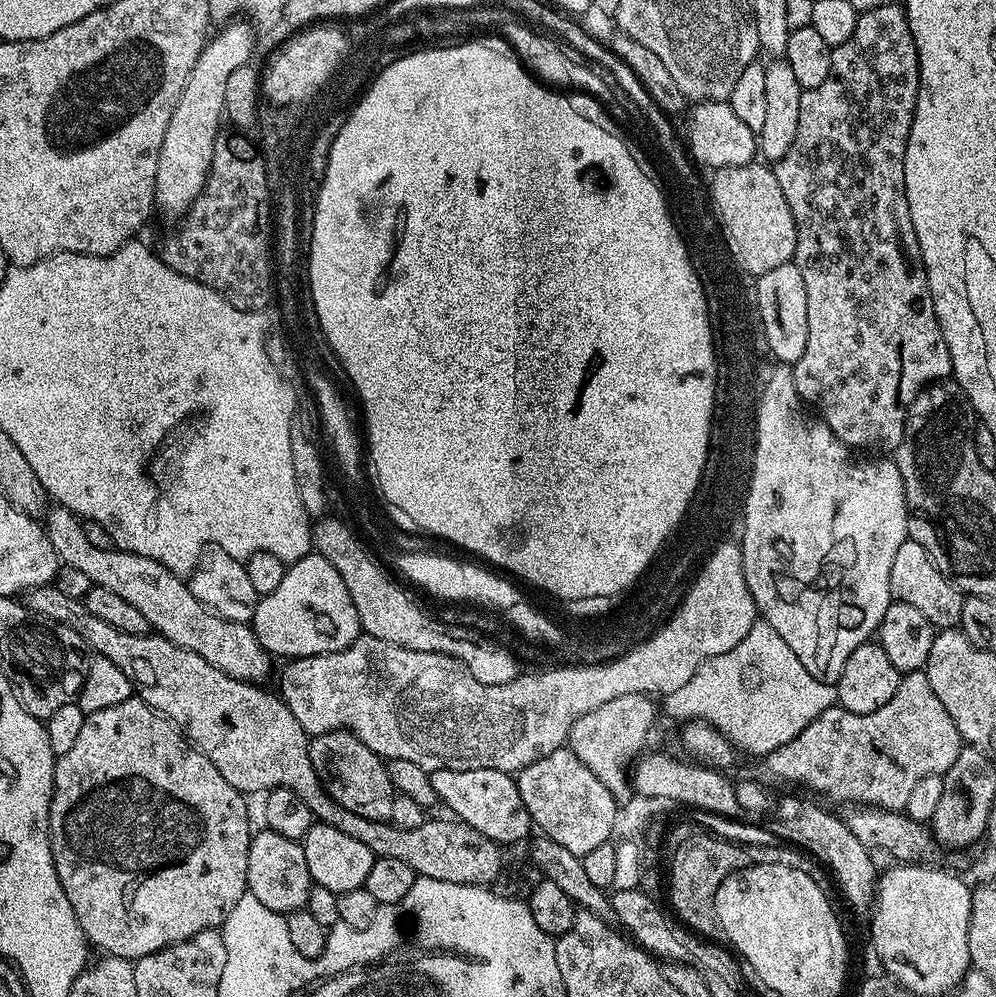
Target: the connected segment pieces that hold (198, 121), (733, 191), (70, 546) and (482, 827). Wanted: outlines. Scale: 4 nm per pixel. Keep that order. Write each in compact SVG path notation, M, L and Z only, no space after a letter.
M228 22L223 25L220 33L213 35L207 41L198 54L198 62L194 62L194 70L190 70L190 78L186 78L186 86L174 106L174 114L170 114L170 126L166 126L166 138L162 138L162 150L158 154L158 170L156 171L156 202L155 207L160 208L168 216L183 217L188 208L202 194L206 186L208 171L214 158L214 150L218 147L216 135L220 132L220 120L225 119L224 103L226 102L226 82L238 66L249 63L253 59L252 47L256 40L252 37L251 23L236 24L237 22Z
M753 162L718 168L711 176L712 208L721 222L726 246L737 258L741 271L755 278L789 263L796 254L796 227L775 171L767 163Z
M49 507L42 523L44 532L50 538L50 546L54 546L54 554L58 554L61 564L74 566L84 572L95 587L111 590L130 602L130 606L135 606L142 618L146 618L153 633L166 637L186 650L194 650L194 654L206 658L210 666L230 674L230 678L235 680L264 682L267 678L274 660L256 641L256 634L251 627L222 618L217 612L198 602L187 583L175 576L169 568L154 562L154 558L123 552L115 546L94 546L94 542L86 538L84 524L69 508Z
M443 768L429 772L428 777L430 786L434 786L437 801L441 805L445 804L455 819L474 826L474 830L486 834L486 838L490 838L495 844L501 846L516 844L519 840L527 841L533 835L532 815L526 810L526 802L522 802L522 794L518 794L518 786L509 773L489 768L482 770Z

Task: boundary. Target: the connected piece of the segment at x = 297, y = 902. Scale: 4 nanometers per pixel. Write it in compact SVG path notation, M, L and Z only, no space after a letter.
M267 830L257 831L253 835L246 858L246 878L248 891L254 894L254 898L258 898L262 906L281 914L307 909L310 890L314 886L310 866L306 866L303 843L282 838L282 834Z

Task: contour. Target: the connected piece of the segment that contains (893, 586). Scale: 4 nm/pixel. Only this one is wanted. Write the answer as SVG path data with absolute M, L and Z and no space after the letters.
M906 539L902 546L898 546L898 554L894 554L894 562L890 565L890 594L895 602L906 602L906 606L915 606L925 618L930 618L933 628L943 630L945 628L956 628L962 618L962 606L966 599L965 593L955 588L945 576L940 573L938 566L918 546L918 542Z

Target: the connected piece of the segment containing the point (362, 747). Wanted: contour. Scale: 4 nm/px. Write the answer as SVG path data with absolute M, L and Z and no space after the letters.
M339 728L321 736L311 737L308 741L310 762L314 762L314 770L320 768L324 772L324 789L336 792L334 802L344 800L342 807L358 814L367 820L390 821L390 809L394 807L394 798L398 795L396 787L388 773L388 765L384 757L379 756L362 738L350 735L347 728Z

